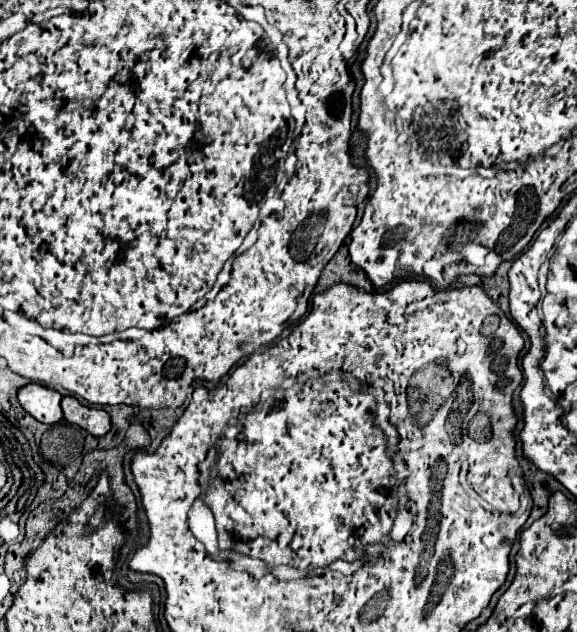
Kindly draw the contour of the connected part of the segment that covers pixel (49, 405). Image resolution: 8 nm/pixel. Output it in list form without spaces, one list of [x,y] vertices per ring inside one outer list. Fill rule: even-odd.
[[[29,383],[17,391],[17,399],[21,407],[33,415],[37,421],[45,425],[55,425],[61,421],[61,395],[45,385],[39,383]]]

